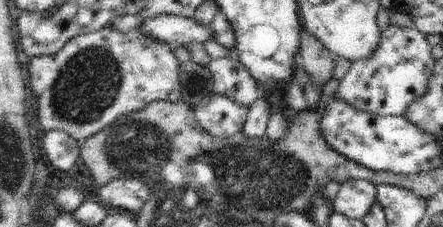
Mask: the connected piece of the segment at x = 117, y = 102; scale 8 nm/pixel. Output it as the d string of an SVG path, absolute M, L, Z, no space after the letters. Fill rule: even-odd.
M111 23L105 25L101 30L95 31L94 33L87 33L84 35L76 36L65 43L65 46L54 55L47 55L42 57L32 57L29 61L29 84L35 92L37 97L37 118L43 126L45 131L53 129L61 129L67 131L76 141L83 142L90 136L97 134L100 130L111 124L117 117L122 114L127 114L131 111L143 110L148 107L152 102L162 100L169 102L177 102L181 96L181 85L180 85L180 62L175 57L174 48L169 46L167 43L160 43L154 41L152 38L143 37L139 32L139 29L130 30L127 34L117 32L110 27Z

